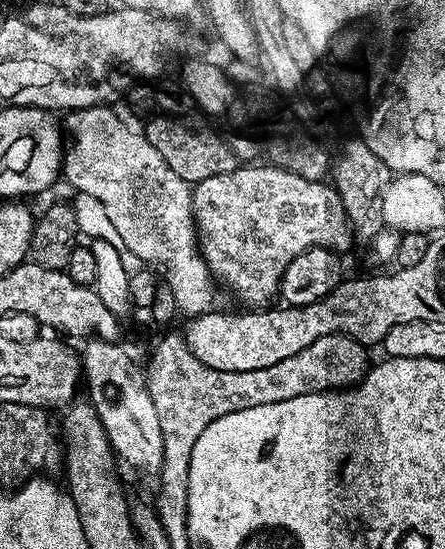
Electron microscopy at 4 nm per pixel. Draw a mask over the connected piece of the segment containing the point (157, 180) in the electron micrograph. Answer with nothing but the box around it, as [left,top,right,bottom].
[61,105,216,314]

